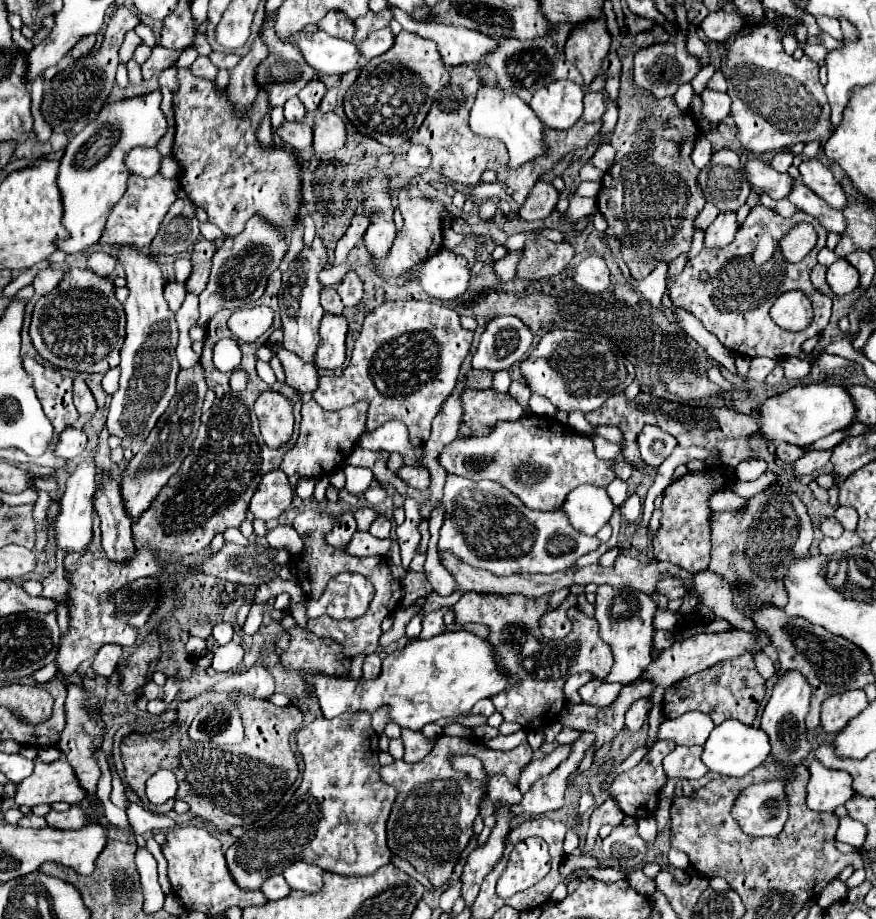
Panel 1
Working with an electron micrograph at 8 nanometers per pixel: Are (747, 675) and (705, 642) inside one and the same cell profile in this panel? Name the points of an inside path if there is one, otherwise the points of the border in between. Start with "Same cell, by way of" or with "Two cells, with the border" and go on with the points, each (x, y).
Two cells, with the border (665, 688), (672, 687), (675, 683), (681, 682), (681, 679), (689, 678), (699, 671), (711, 668), (715, 663), (742, 655), (742, 652), (756, 652)

